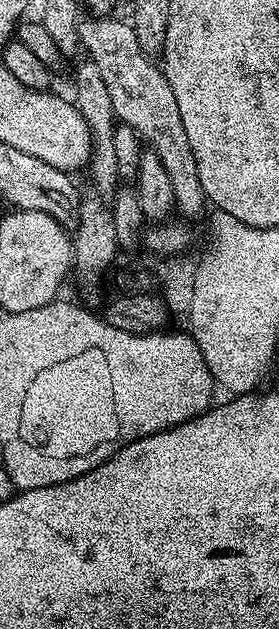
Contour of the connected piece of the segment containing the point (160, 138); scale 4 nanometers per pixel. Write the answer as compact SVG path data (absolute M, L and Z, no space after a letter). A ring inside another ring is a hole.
M83 18L78 24L81 50L86 50L85 54L93 59L108 84L115 120L127 123L143 144L160 157L168 178L172 180L172 197L177 214L187 215L182 216L187 220L194 219L208 207L208 200L200 185L200 173L196 173L196 157L192 157L188 133L184 133L184 121L180 121L180 109L176 106L172 85L168 85L161 66L141 51L131 24L125 18L118 18Z

